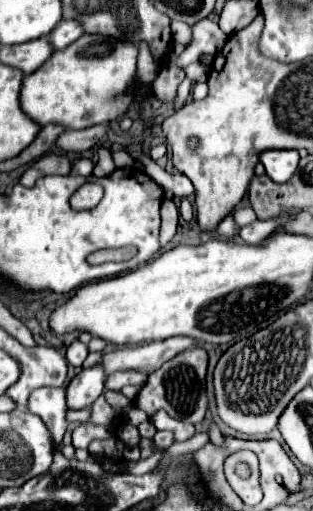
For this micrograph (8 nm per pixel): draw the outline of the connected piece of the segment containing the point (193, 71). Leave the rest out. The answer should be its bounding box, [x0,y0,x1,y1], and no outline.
[185,63,208,82]

